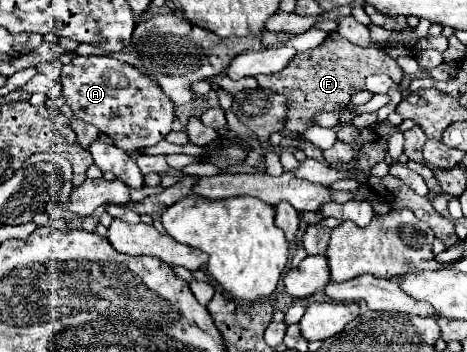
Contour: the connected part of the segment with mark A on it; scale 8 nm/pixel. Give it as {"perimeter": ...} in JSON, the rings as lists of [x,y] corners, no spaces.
{"perimeter":[[[72,57],[72,61],[62,67],[62,87],[62,95],[72,107],[74,117],[84,119],[98,127],[98,131],[110,135],[124,151],[156,145],[172,131],[174,103],[154,79],[114,57]]]}

